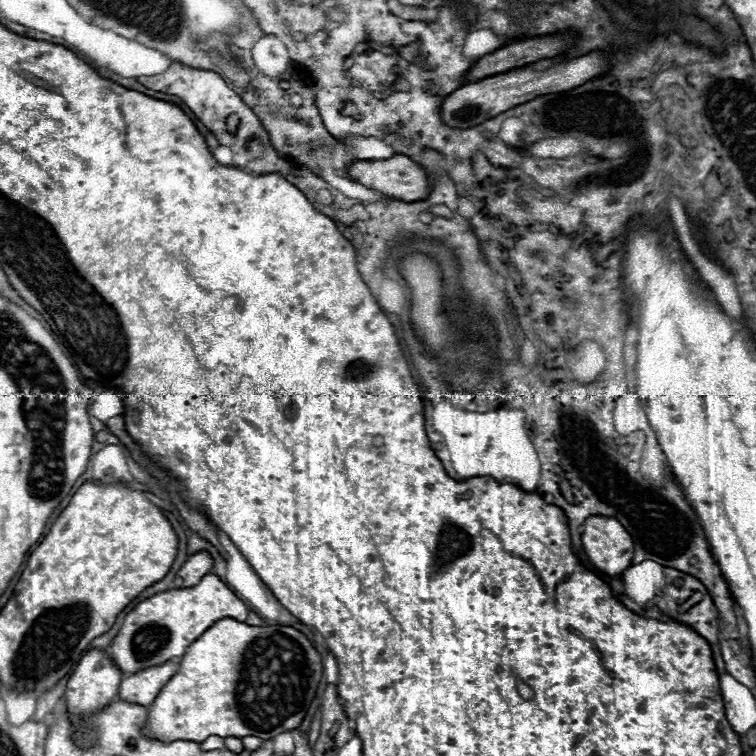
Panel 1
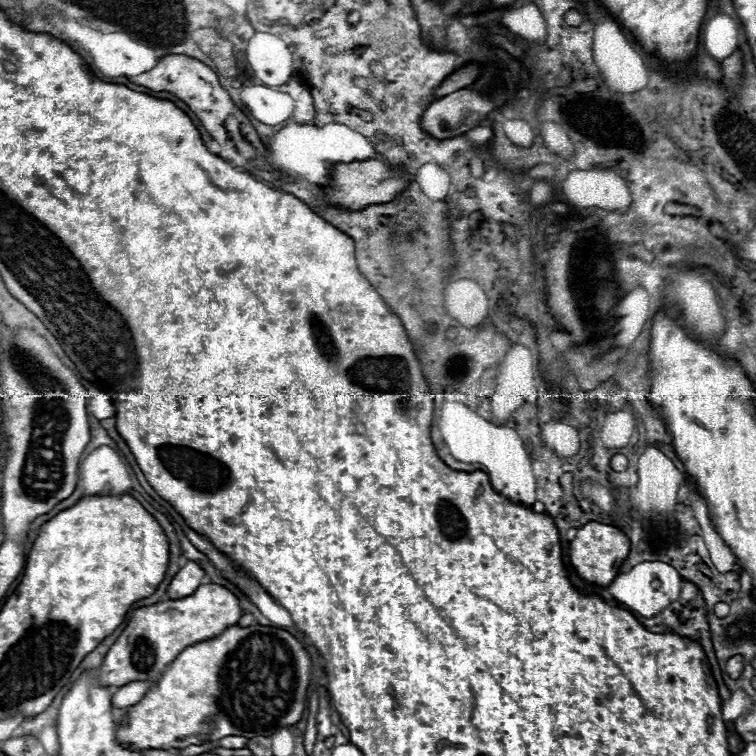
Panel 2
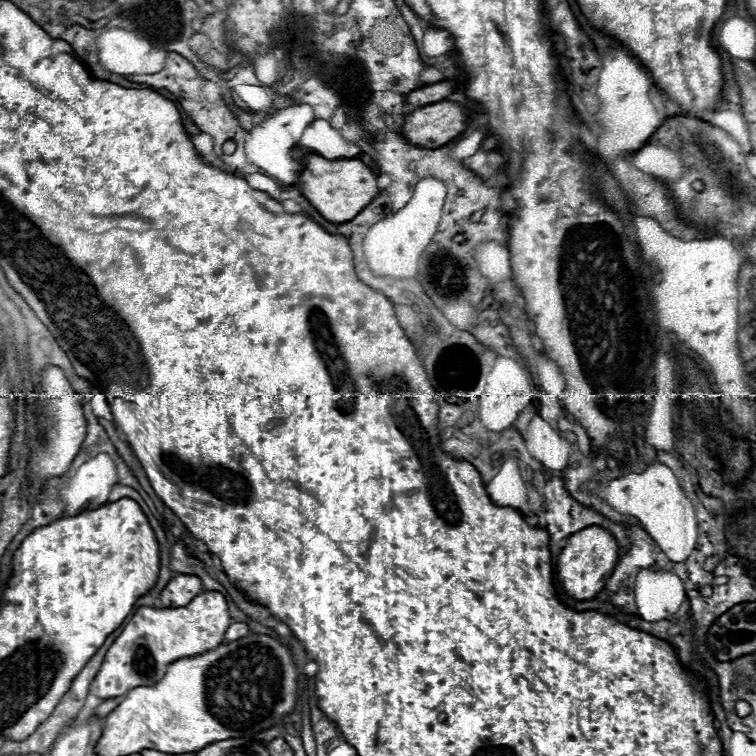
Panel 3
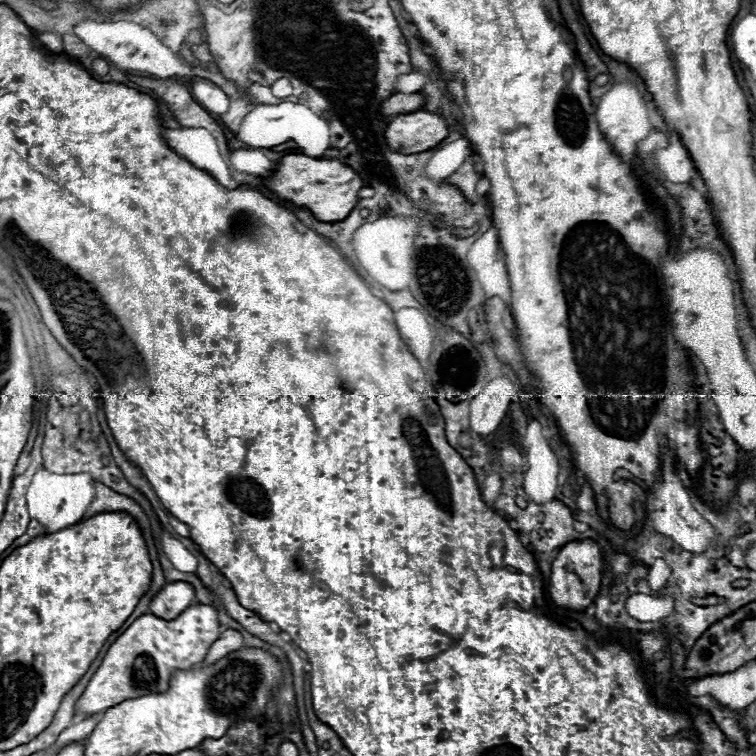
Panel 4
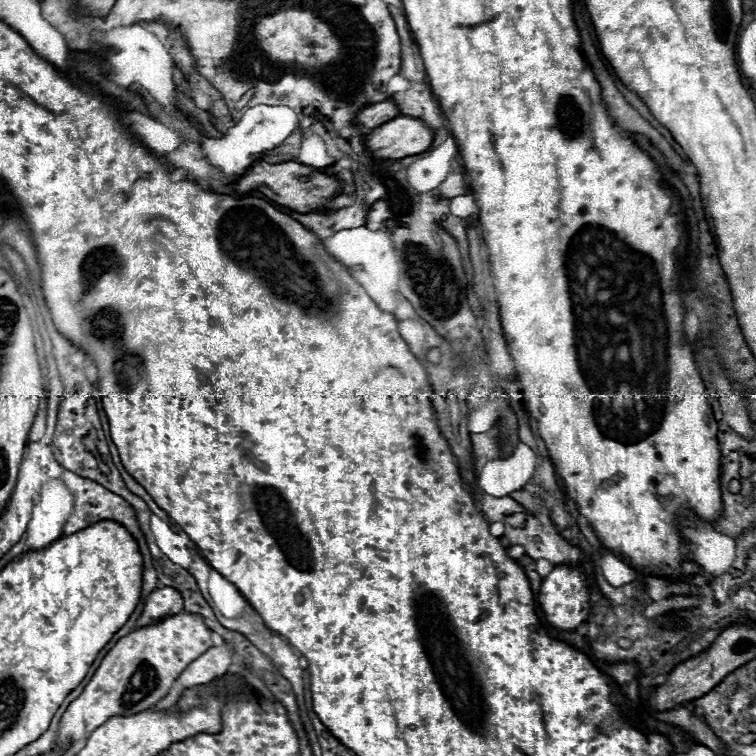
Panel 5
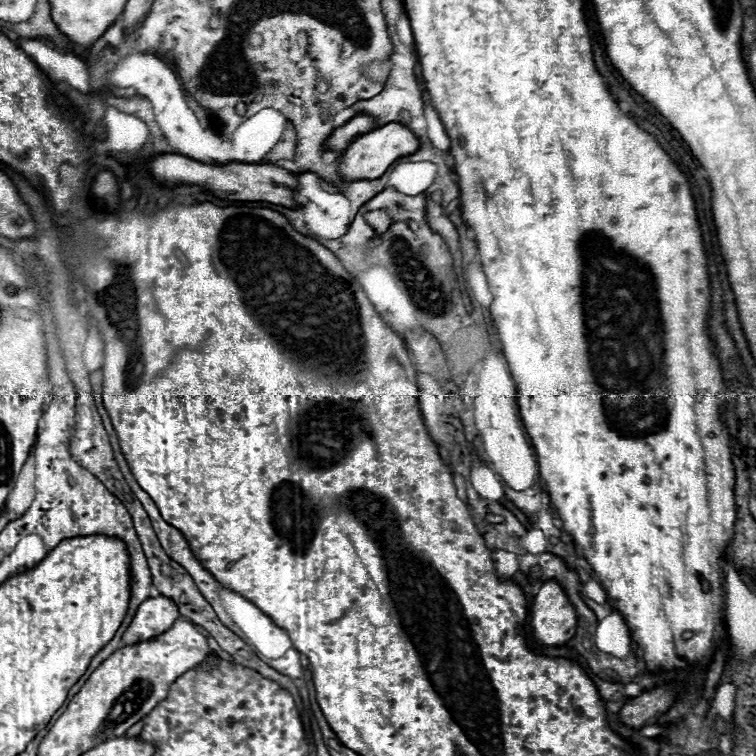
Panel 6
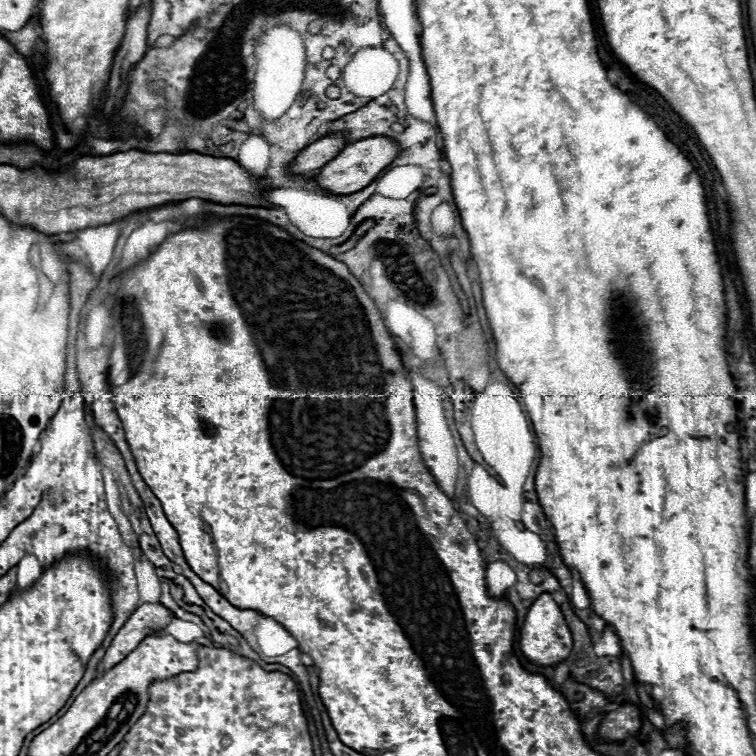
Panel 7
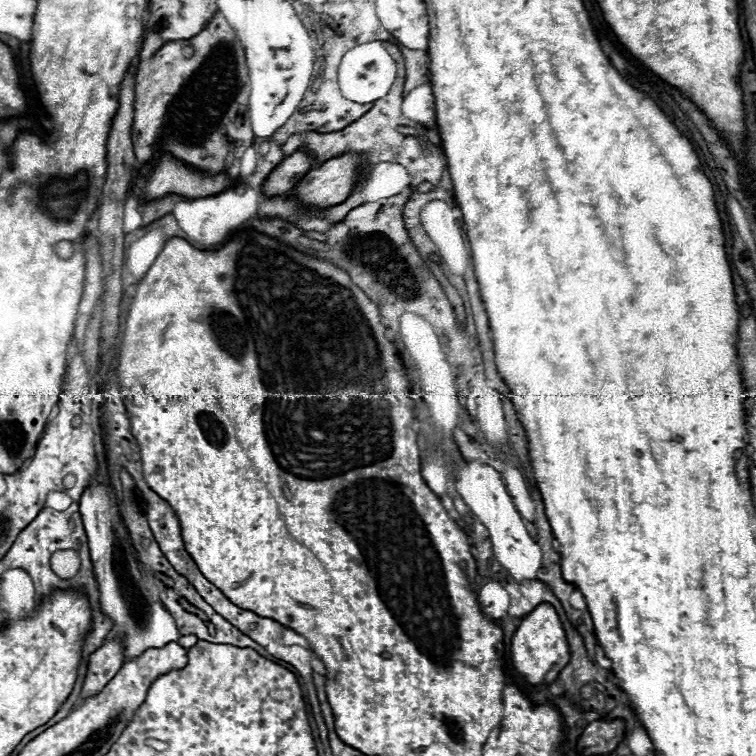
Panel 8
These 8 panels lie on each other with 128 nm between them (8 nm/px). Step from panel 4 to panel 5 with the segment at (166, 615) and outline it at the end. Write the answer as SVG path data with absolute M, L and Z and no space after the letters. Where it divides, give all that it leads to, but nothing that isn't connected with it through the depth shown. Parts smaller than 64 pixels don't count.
M164 586L156 588L144 602L144 612L140 620L136 622L138 628L152 624L152 620L164 620L168 616L176 616L184 610L184 600L182 594L176 588Z

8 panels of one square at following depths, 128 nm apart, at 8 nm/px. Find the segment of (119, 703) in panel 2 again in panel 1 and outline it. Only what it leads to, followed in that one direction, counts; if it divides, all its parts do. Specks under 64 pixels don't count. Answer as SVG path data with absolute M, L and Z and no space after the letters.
M172 660L158 664L158 666L144 668L140 672L134 672L122 680L118 696L122 700L128 700L128 702L134 702L140 706L150 706L154 702L154 698L158 696L158 692L164 688L164 684L176 672L178 672L178 664Z

